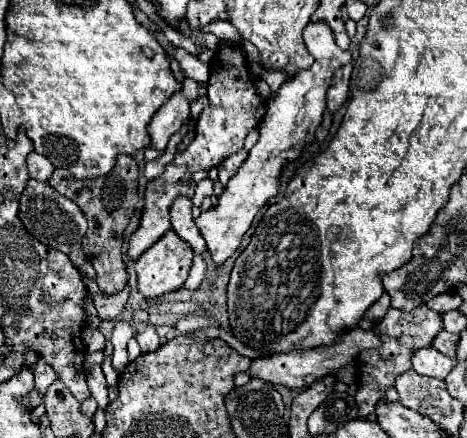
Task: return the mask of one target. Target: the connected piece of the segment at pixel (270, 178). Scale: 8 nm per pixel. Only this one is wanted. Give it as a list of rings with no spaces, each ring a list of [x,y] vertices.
[[[324,20],[310,22],[304,28],[304,42],[308,46],[308,52],[314,56],[312,68],[294,76],[294,80],[282,84],[276,98],[268,104],[266,118],[260,124],[260,138],[250,148],[246,162],[236,172],[236,176],[228,182],[226,190],[218,198],[216,208],[202,212],[196,218],[196,226],[200,228],[208,252],[216,264],[222,264],[226,258],[230,258],[236,252],[236,248],[242,242],[242,236],[250,228],[258,210],[272,196],[278,194],[278,176],[282,172],[282,166],[290,160],[296,160],[304,144],[314,140],[314,132],[320,126],[322,114],[326,110],[326,90],[332,84],[334,72],[352,61],[350,51],[338,48],[334,40],[334,32],[330,26],[326,26]]]

